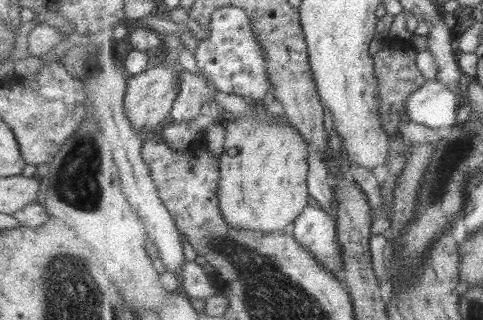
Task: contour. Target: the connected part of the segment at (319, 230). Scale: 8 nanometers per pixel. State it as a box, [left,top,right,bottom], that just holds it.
[292,206,346,278]

